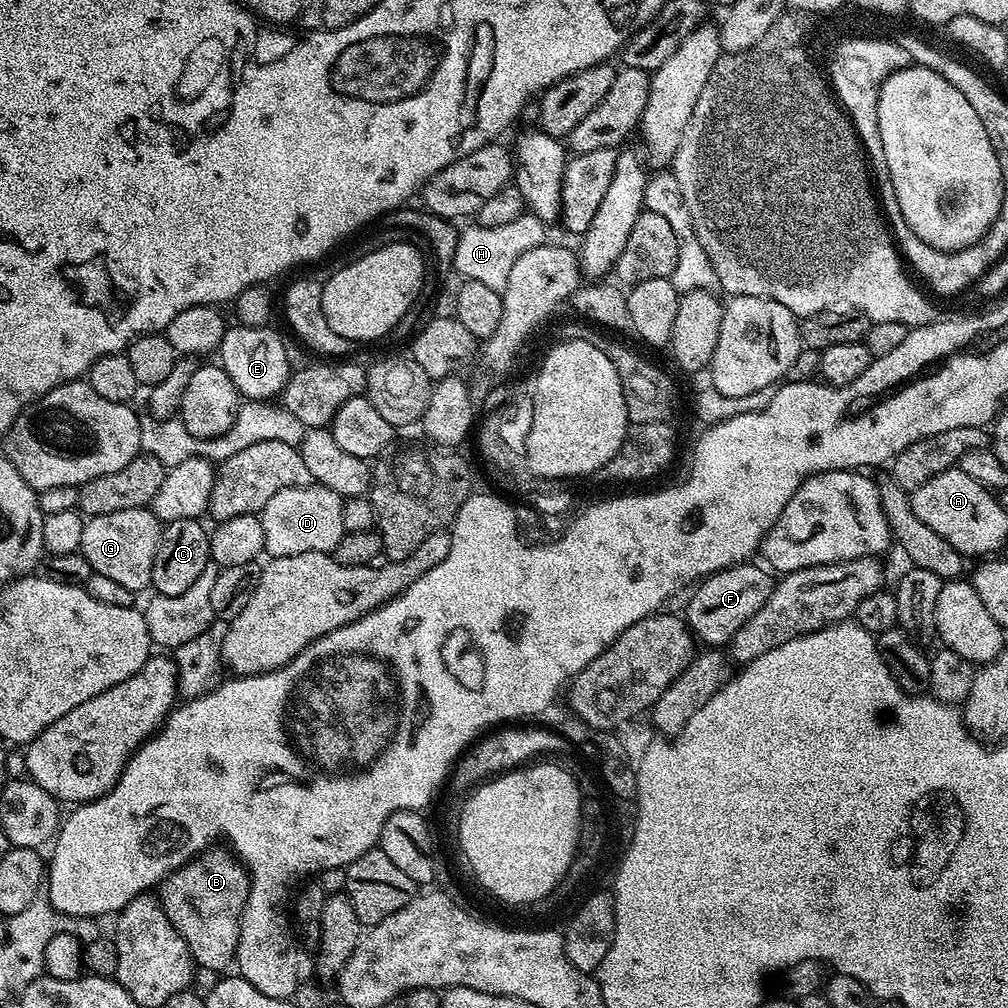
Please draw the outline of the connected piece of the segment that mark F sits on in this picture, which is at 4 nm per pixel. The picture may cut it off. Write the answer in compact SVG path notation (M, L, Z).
M756 562L733 564L723 572L714 572L703 577L695 585L696 593L688 600L688 605L682 611L684 620L693 637L704 646L726 646L732 641L735 632L747 622L751 616L758 614L770 598L774 580L767 576L769 573L756 565Z

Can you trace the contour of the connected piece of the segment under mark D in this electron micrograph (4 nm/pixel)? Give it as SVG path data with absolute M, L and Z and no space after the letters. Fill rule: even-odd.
M315 482L305 488L278 490L278 494L274 494L258 514L262 522L265 553L272 558L307 552L331 553L345 533L343 505L344 500L337 492Z

